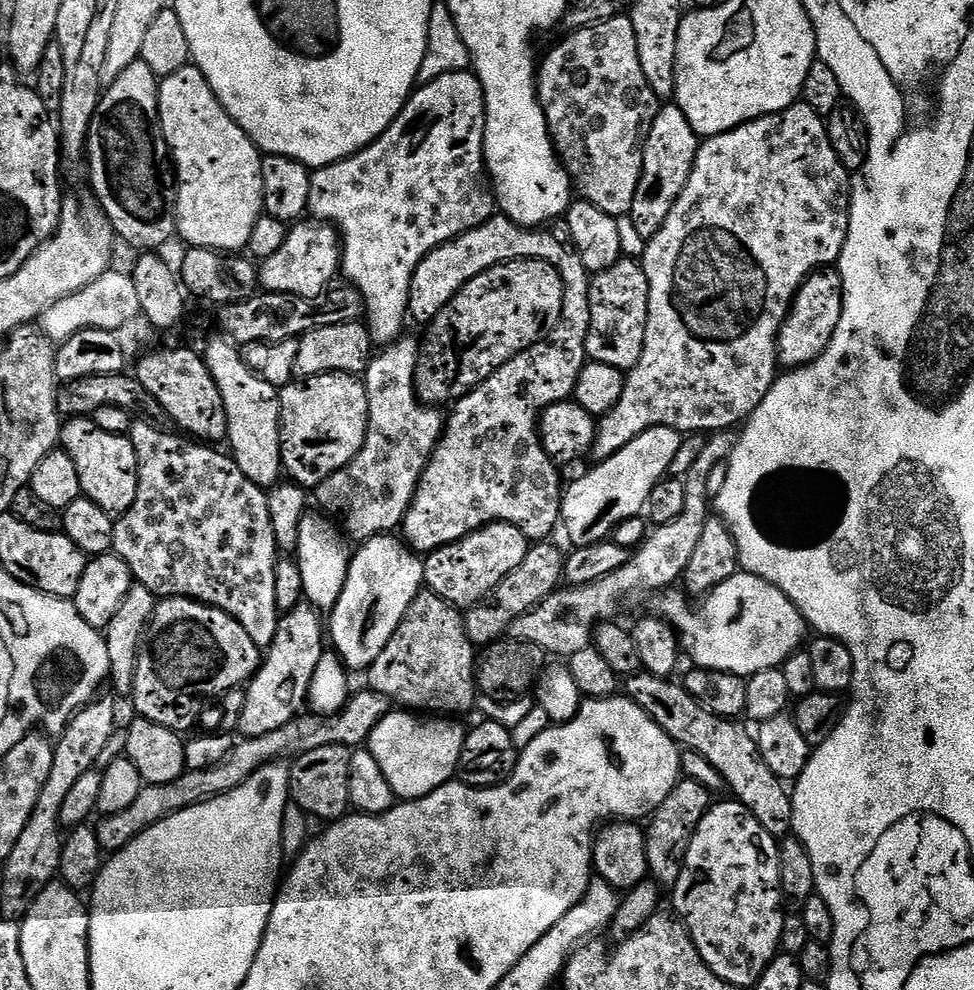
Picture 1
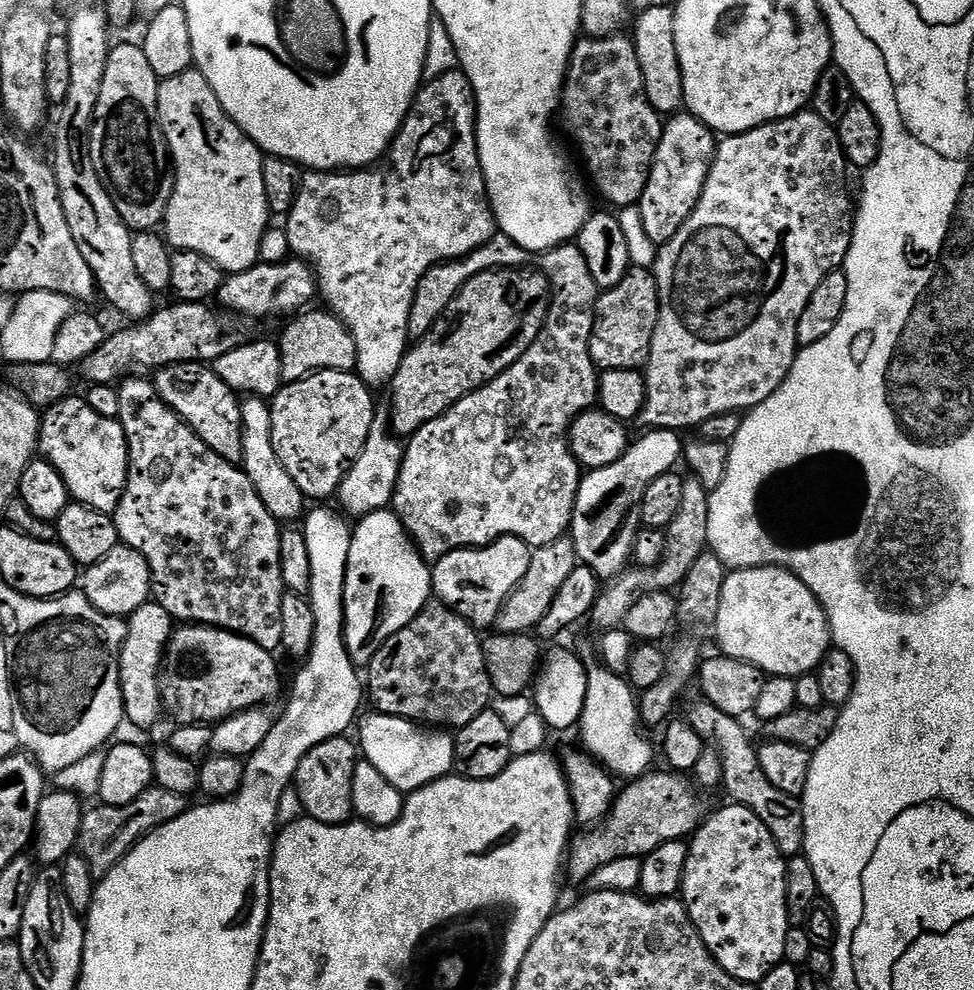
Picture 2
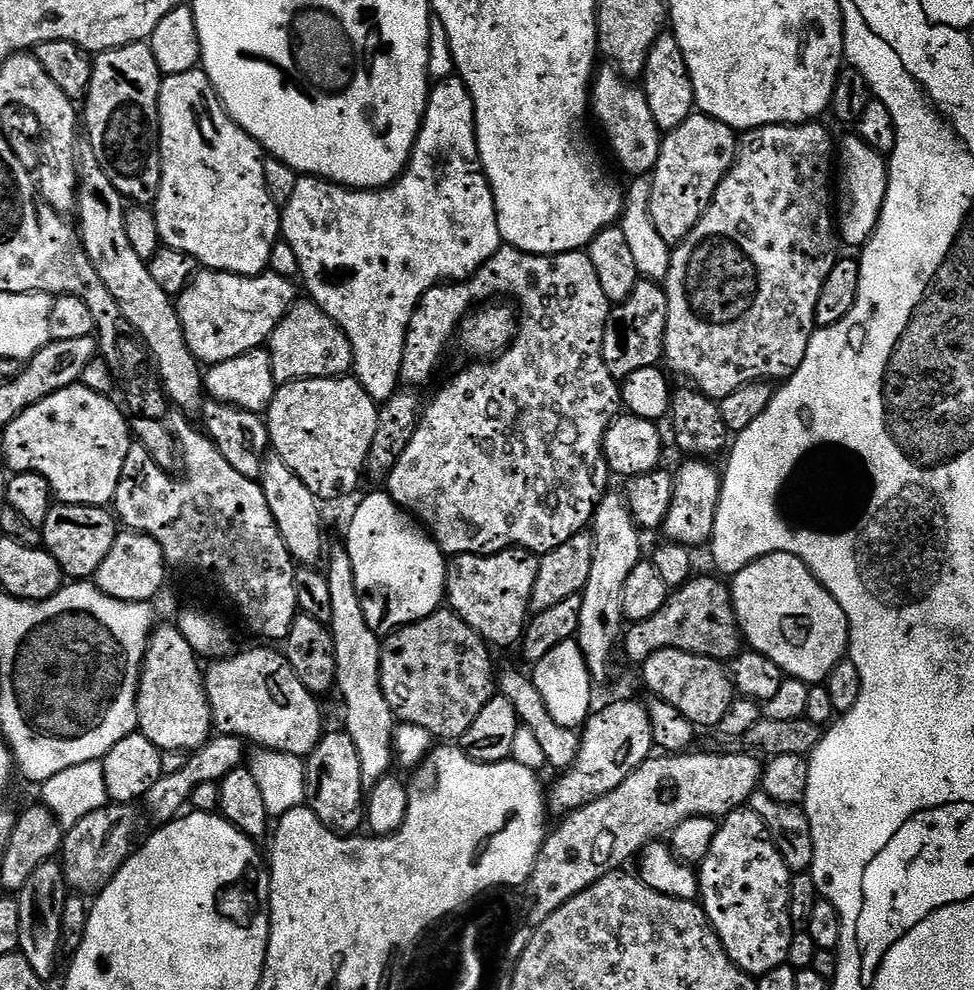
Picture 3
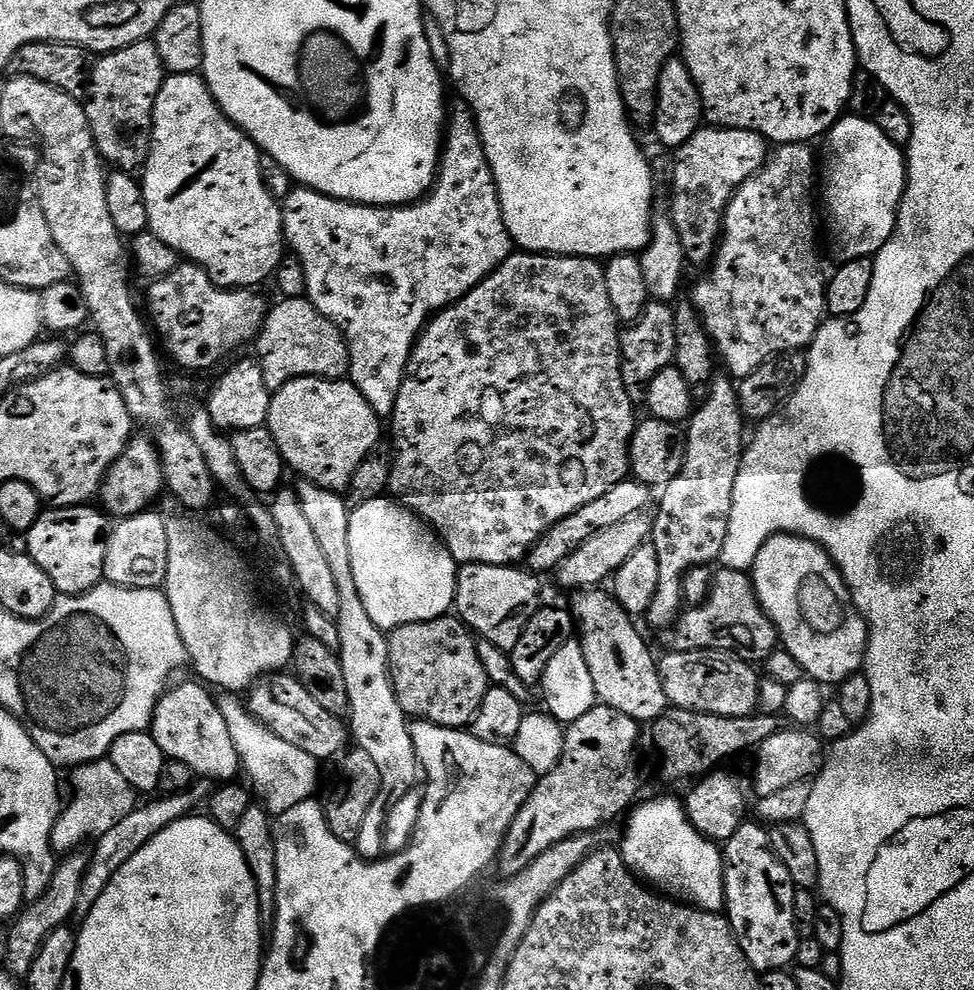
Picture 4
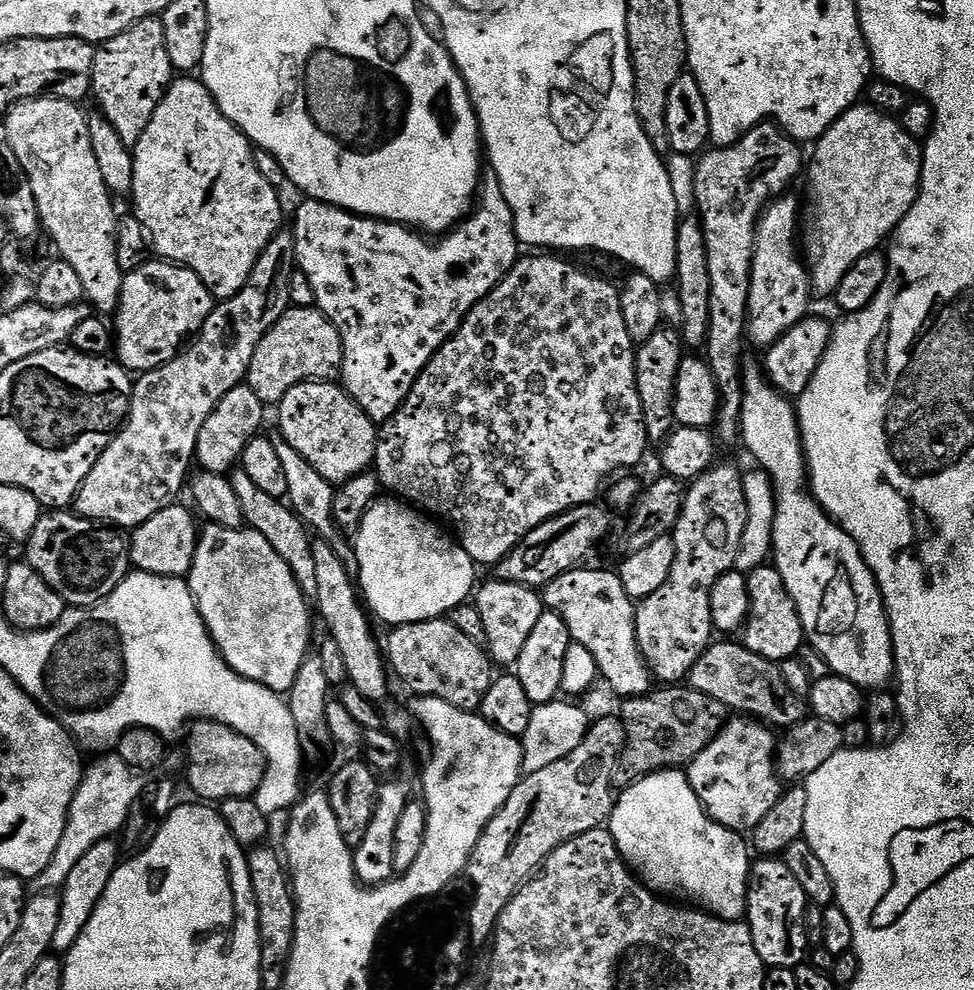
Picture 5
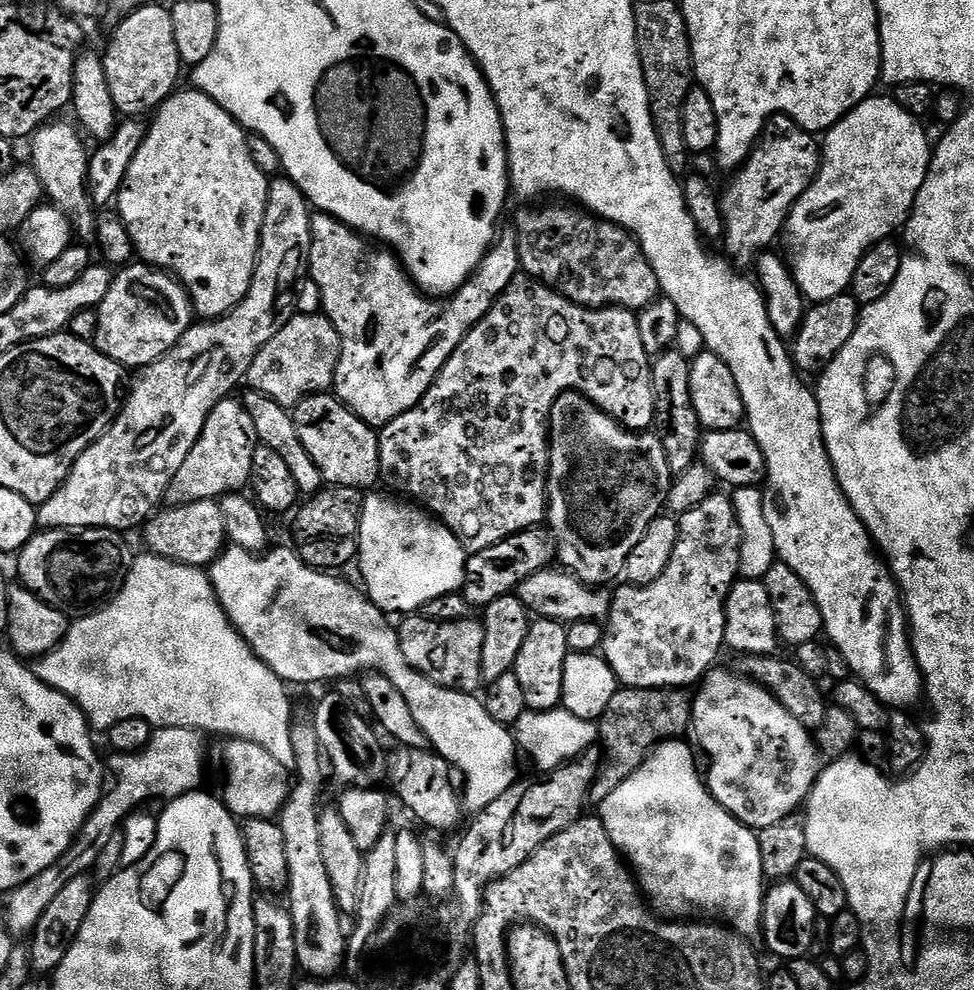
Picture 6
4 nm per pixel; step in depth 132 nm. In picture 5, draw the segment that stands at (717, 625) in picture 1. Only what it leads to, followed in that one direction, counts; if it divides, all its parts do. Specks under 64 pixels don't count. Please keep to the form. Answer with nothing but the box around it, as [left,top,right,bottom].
[740,367,896,690]

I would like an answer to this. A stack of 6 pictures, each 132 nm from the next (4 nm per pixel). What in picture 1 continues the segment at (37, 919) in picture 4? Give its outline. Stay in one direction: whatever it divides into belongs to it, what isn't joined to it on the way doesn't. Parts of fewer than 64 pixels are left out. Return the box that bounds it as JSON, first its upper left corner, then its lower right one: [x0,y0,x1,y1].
[95,690,390,854]

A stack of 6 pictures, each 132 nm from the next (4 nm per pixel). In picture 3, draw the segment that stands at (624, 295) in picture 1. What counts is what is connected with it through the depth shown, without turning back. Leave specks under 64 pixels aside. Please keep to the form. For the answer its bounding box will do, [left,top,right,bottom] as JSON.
[602,279,668,382]

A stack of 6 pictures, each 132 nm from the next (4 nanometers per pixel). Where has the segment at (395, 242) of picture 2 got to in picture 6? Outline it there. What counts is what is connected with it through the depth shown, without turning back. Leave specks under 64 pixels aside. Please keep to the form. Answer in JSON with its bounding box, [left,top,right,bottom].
[308,211,521,430]

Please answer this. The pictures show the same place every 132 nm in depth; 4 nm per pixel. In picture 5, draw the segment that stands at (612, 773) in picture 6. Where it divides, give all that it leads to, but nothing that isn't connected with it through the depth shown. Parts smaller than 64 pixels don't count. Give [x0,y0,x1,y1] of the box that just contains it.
[618,686,730,782]

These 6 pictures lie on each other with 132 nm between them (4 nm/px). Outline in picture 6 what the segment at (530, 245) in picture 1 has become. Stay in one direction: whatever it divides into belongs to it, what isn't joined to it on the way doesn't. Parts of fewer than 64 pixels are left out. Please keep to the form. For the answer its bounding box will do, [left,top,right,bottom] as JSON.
[379,274,656,553]

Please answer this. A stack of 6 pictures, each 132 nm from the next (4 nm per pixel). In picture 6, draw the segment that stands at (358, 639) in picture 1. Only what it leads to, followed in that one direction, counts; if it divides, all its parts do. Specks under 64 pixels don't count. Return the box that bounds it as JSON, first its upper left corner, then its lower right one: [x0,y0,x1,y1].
[358,494,469,614]

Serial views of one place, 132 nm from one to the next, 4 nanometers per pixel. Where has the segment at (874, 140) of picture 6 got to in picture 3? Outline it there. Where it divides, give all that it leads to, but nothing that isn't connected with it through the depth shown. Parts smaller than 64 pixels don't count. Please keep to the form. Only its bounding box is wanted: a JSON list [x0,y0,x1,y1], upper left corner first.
[834,134,888,246]

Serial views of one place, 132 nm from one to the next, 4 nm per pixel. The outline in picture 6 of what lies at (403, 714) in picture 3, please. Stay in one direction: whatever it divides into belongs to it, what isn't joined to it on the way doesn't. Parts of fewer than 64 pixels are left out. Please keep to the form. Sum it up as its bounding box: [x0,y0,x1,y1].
[398,614,484,693]

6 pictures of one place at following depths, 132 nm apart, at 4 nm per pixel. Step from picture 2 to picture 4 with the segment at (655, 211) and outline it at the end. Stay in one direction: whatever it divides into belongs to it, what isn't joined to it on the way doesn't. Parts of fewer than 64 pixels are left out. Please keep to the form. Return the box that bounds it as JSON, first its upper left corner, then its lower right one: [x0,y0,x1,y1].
[670,126,770,265]

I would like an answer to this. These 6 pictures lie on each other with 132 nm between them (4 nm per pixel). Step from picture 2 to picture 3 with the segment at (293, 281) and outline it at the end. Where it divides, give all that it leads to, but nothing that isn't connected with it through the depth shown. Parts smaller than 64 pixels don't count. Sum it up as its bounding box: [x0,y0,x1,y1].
[175,271,298,366]

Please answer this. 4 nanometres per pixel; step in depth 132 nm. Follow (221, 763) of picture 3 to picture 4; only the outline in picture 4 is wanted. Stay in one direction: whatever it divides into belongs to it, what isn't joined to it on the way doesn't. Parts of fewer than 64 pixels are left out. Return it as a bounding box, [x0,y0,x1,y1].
[75,782,209,918]

